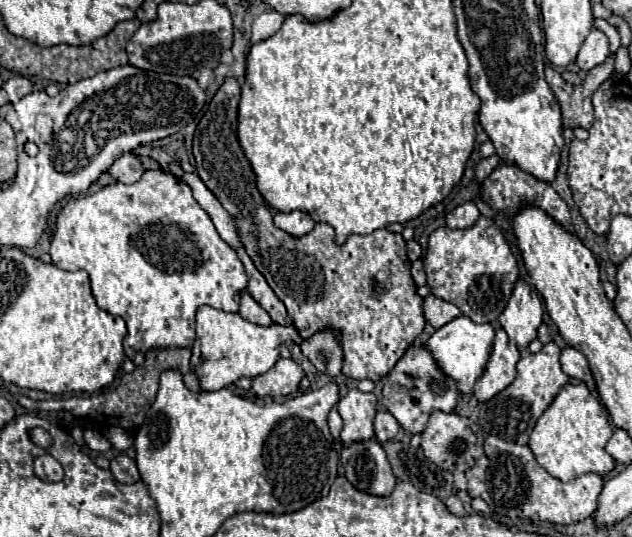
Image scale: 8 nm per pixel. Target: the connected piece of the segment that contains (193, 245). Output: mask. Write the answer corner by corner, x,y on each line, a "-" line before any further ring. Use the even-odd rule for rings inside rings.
147,169
133,185
113,183
93,195
67,201
57,217
57,231
49,255
59,269
85,269
91,277
97,305
125,319
129,333
125,335
123,347
129,359
133,359
135,353
145,353
149,349
191,349
195,341
197,309
201,305
211,305
215,309
237,313
237,295
249,281
237,251
219,237
207,211
193,199
191,187
163,169
-
155,223
157,241
153,241
153,235
141,235
145,229
153,229

